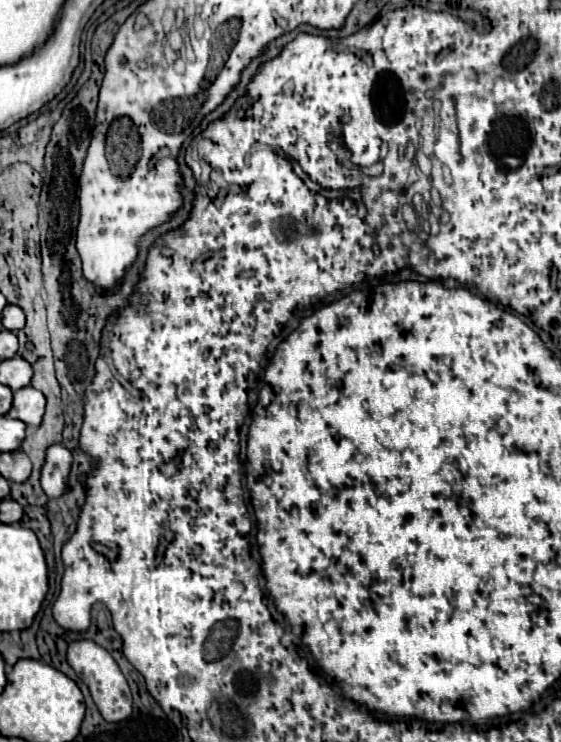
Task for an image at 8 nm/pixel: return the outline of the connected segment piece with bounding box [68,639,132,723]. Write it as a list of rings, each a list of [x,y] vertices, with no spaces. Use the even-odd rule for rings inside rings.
[[[90,639],[72,641],[68,645],[68,663],[76,671],[76,675],[88,685],[92,699],[106,721],[116,723],[116,721],[124,721],[126,717],[130,717],[130,713],[132,713],[130,687],[128,687],[126,677],[122,675],[122,671],[118,667],[118,663],[112,659],[112,655],[104,647],[100,647],[98,643],[94,643]]]

